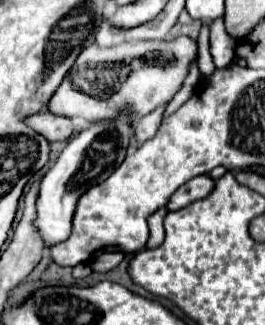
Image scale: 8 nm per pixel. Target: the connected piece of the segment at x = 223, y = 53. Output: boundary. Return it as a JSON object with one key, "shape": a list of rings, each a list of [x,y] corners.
{"shape":[[[218,17],[212,21],[210,27],[210,53],[214,59],[214,65],[218,69],[228,67],[234,61],[234,49],[236,49],[236,39],[226,35],[224,31],[224,19]]]}

